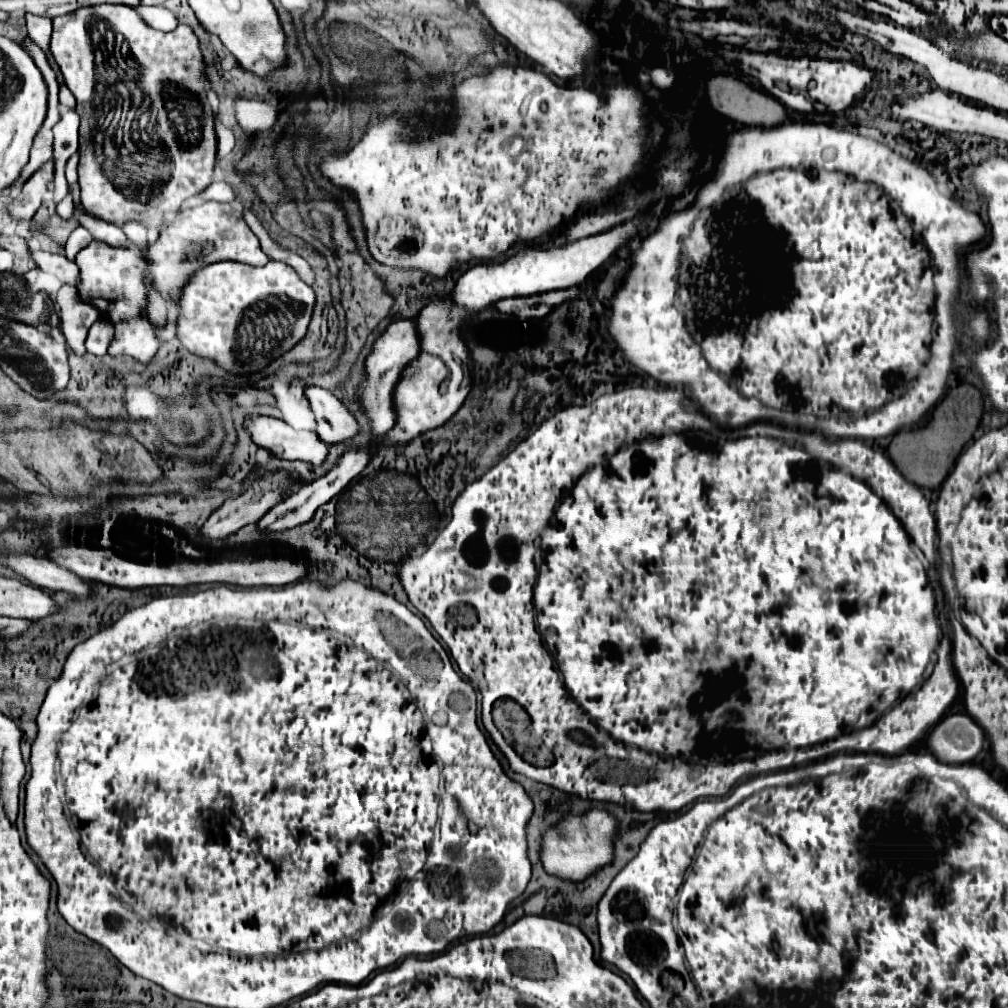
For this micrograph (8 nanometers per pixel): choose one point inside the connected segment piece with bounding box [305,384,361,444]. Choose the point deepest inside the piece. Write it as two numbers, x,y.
335,423

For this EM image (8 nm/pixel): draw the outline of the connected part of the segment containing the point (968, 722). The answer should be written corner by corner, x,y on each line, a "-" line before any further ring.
951,714
929,734
929,750
943,764
971,762
985,744
985,732
965,714

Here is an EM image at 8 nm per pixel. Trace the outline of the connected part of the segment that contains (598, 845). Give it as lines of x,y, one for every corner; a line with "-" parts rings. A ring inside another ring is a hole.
589,810
585,816
567,816
559,828
549,830
545,834
545,844
541,852
543,868
559,878
581,882
587,874
611,862
613,858
611,840
615,836
615,830
617,830
617,820
607,812

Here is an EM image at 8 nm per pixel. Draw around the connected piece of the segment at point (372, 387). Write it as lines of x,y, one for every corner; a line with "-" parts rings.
415,318
411,320
397,320
389,324
383,336
377,338
373,352
367,356
367,380
361,386
363,394
363,408
367,416
371,418
373,432
375,434
385,434
397,424
397,410
395,410
395,386
403,378
403,370
413,364
421,354
421,336
417,330

